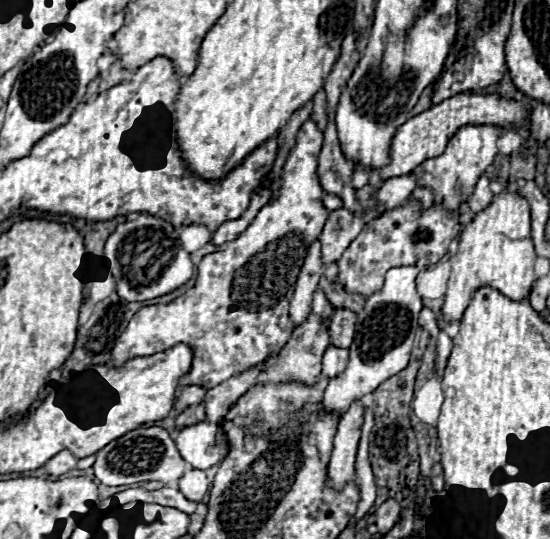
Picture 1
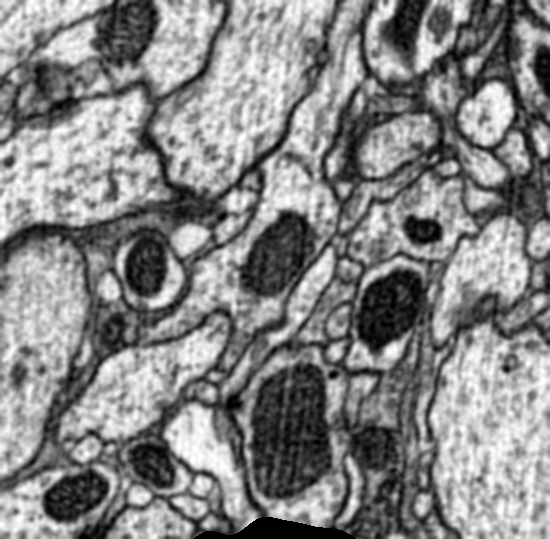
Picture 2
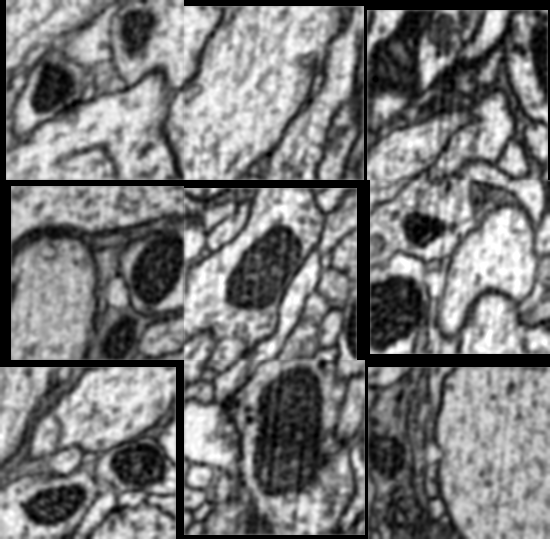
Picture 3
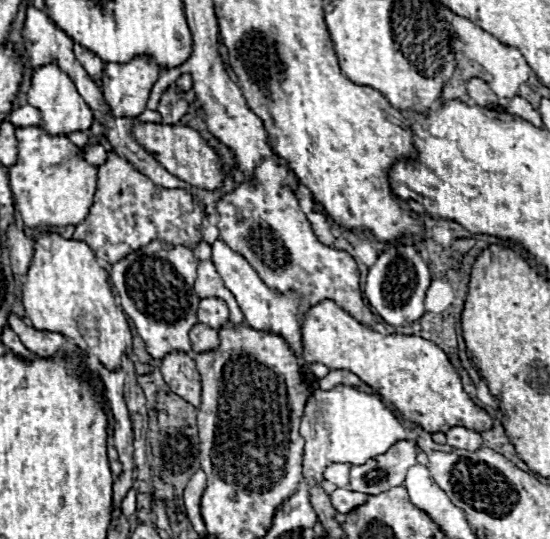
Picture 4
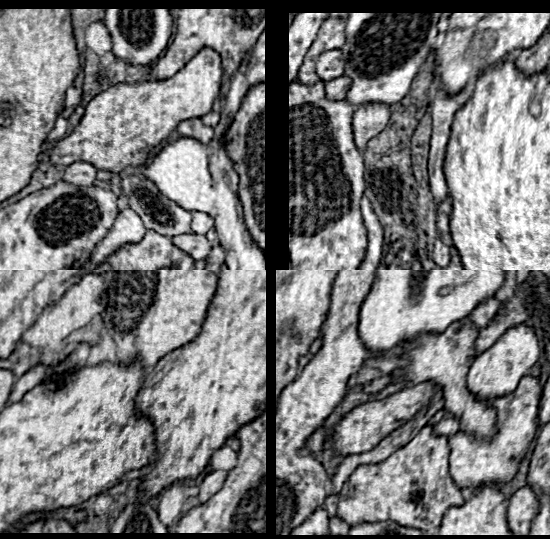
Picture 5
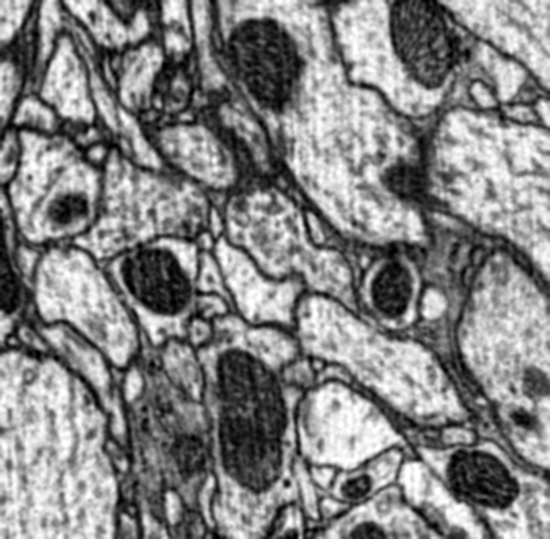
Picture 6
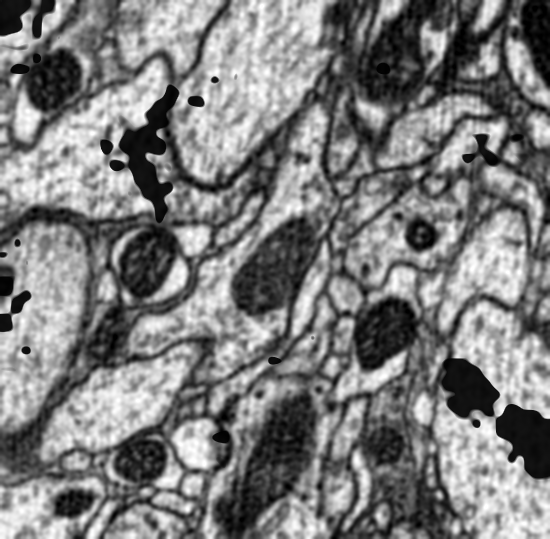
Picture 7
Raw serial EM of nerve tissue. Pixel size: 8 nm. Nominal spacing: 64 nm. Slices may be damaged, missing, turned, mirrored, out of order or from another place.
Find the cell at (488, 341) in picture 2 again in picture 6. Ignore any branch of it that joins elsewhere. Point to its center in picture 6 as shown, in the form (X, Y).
(34, 501)

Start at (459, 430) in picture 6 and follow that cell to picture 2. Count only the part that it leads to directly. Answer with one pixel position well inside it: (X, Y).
(88, 450)

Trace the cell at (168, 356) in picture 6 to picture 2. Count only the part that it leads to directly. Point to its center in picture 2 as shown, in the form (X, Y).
(361, 386)

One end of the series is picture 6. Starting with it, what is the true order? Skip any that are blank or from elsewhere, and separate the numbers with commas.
6, 4, 5, 2, 3, 7, 1

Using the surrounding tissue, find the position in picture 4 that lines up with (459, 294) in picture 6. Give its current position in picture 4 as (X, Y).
(462, 290)

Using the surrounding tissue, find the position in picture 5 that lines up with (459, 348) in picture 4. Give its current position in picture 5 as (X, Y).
(81, 90)

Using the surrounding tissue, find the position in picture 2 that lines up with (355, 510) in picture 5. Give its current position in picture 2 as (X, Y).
(369, 242)

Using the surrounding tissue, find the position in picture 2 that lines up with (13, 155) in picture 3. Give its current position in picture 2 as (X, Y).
(7, 153)

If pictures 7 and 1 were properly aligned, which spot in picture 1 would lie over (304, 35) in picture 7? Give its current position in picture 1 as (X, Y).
(300, 43)

